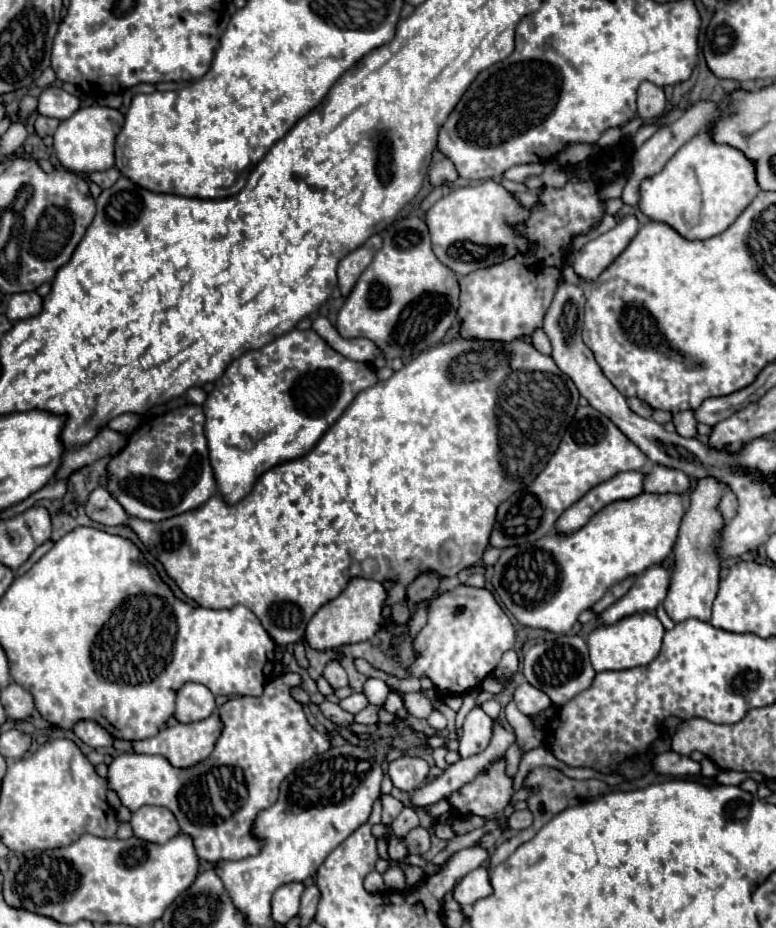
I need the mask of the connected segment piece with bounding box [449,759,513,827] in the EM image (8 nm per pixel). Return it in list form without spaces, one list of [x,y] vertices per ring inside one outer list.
[[[501,759],[487,773],[481,773],[473,783],[467,783],[455,791],[449,801],[463,815],[473,813],[487,819],[499,817],[501,827],[505,827],[503,809],[511,797],[513,779],[505,775],[505,759]]]

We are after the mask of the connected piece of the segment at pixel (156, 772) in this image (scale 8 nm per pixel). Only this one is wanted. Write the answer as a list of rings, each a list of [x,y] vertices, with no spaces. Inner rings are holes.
[[[277,663],[275,671],[281,675],[265,685],[261,697],[235,697],[217,709],[225,729],[215,751],[205,761],[195,767],[179,769],[163,755],[125,753],[115,757],[109,765],[109,789],[117,791],[121,803],[131,811],[143,805],[167,807],[179,821],[181,831],[193,837],[199,859],[211,863],[221,859],[237,861],[259,853],[259,841],[249,835],[255,815],[275,803],[281,781],[293,773],[297,765],[329,749],[329,737],[307,723],[301,703],[289,693],[293,685],[301,683],[301,677],[287,671],[281,663]],[[209,779],[215,779],[219,785],[221,797],[231,809],[231,817],[223,819],[215,813],[209,795]],[[197,787],[203,791],[199,801],[193,801],[193,789],[197,791]]]

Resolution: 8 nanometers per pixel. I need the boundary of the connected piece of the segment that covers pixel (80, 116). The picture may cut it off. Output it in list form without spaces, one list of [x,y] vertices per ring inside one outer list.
[[[93,105],[93,107],[81,107],[73,117],[67,121],[61,121],[53,135],[53,149],[59,159],[59,163],[75,173],[95,173],[95,171],[107,171],[115,165],[115,137],[119,135],[123,127],[123,115],[117,109]]]

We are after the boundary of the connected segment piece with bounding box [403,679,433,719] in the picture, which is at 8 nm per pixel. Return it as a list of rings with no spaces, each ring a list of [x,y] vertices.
[[[423,679],[423,681],[421,681],[421,691],[405,693],[405,697],[403,697],[405,709],[407,709],[413,717],[417,717],[417,719],[427,719],[429,713],[433,711],[433,705],[431,705],[429,697],[425,695],[427,687],[429,687],[429,685],[427,685],[427,679]]]

